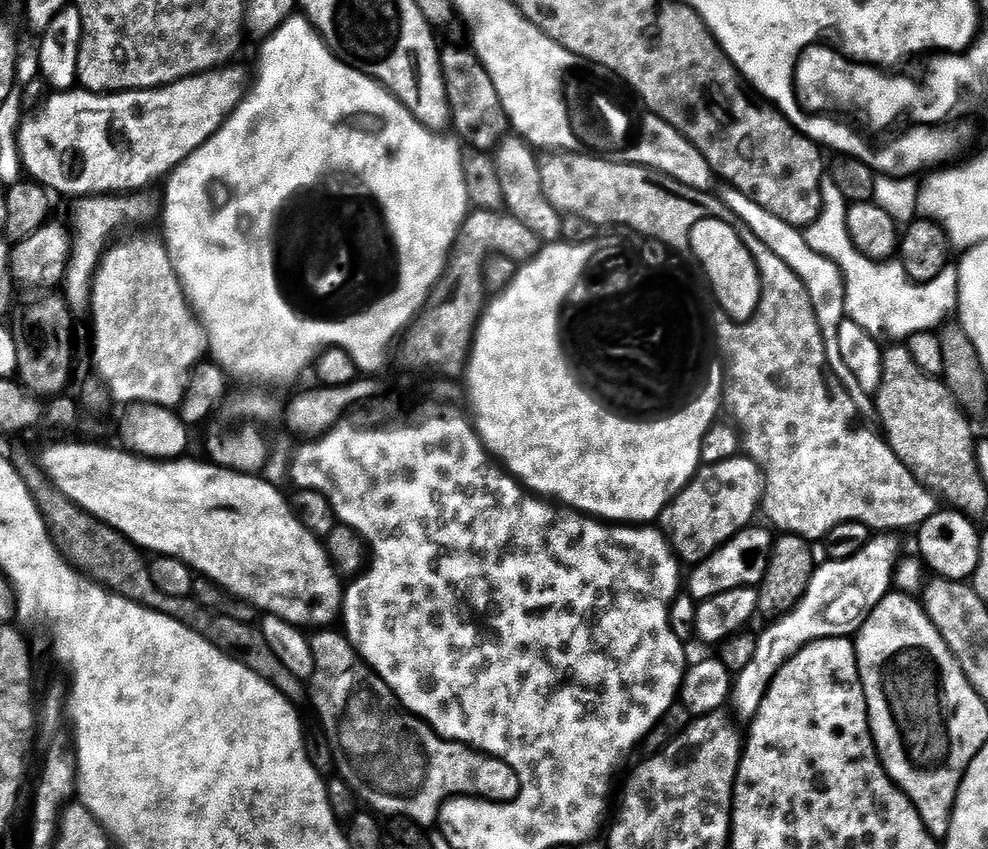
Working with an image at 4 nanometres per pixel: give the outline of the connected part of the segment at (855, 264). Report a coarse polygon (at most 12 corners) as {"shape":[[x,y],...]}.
{"shape":[[830,174],[803,233],[844,279],[845,317],[907,340],[955,311],[959,267],[916,283],[899,259],[861,254]]}

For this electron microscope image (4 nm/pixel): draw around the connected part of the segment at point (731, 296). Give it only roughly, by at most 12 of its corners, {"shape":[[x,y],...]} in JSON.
{"shape":[[705,218],[687,247],[722,310],[756,313],[760,275],[727,220]]}

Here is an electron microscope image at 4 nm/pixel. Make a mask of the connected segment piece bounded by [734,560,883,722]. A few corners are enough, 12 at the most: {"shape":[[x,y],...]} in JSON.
{"shape":[[868,560],[821,563],[735,677],[751,722],[765,687],[813,640],[851,637],[882,597]]}

